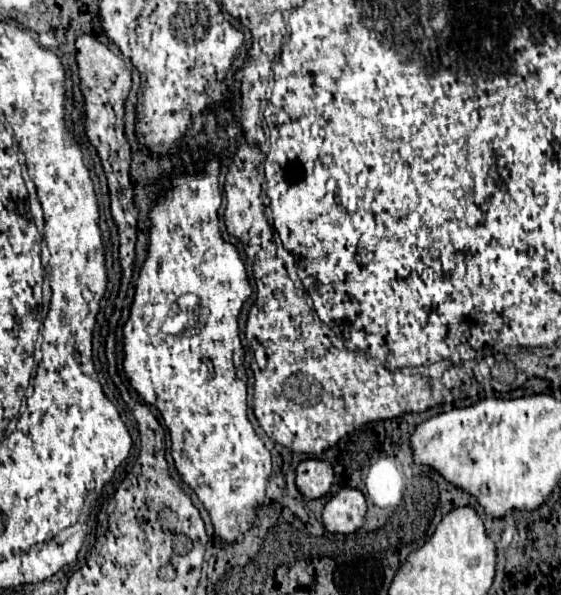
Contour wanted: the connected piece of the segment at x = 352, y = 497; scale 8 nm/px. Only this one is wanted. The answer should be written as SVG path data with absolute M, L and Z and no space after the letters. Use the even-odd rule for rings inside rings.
M343 488L323 508L323 526L327 532L351 534L365 520L365 498L355 488Z

